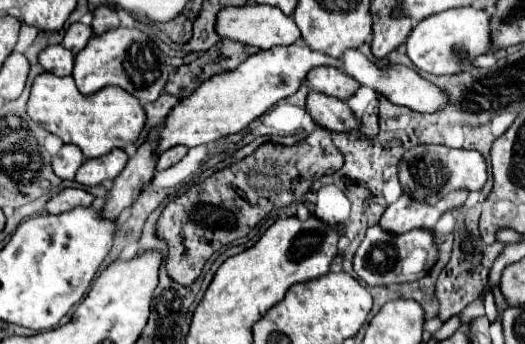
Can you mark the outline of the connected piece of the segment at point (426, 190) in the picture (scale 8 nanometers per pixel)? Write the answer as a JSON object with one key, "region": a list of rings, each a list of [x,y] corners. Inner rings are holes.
{"region":[[[419,143],[405,151],[405,155],[399,159],[397,165],[397,177],[403,187],[403,193],[407,193],[413,201],[423,203],[435,203],[441,197],[449,195],[451,191],[481,191],[487,181],[487,165],[481,153],[469,151],[469,149],[455,149],[447,145],[435,145],[435,143]]]}

